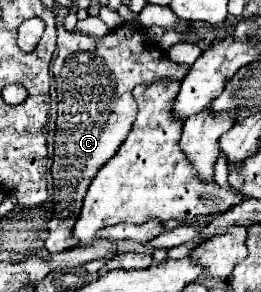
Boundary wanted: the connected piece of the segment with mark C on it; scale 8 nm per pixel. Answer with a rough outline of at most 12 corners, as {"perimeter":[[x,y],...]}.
{"perimeter":[[58,26],[54,214],[72,236],[86,190],[136,118],[132,88],[182,80],[142,26]]}

